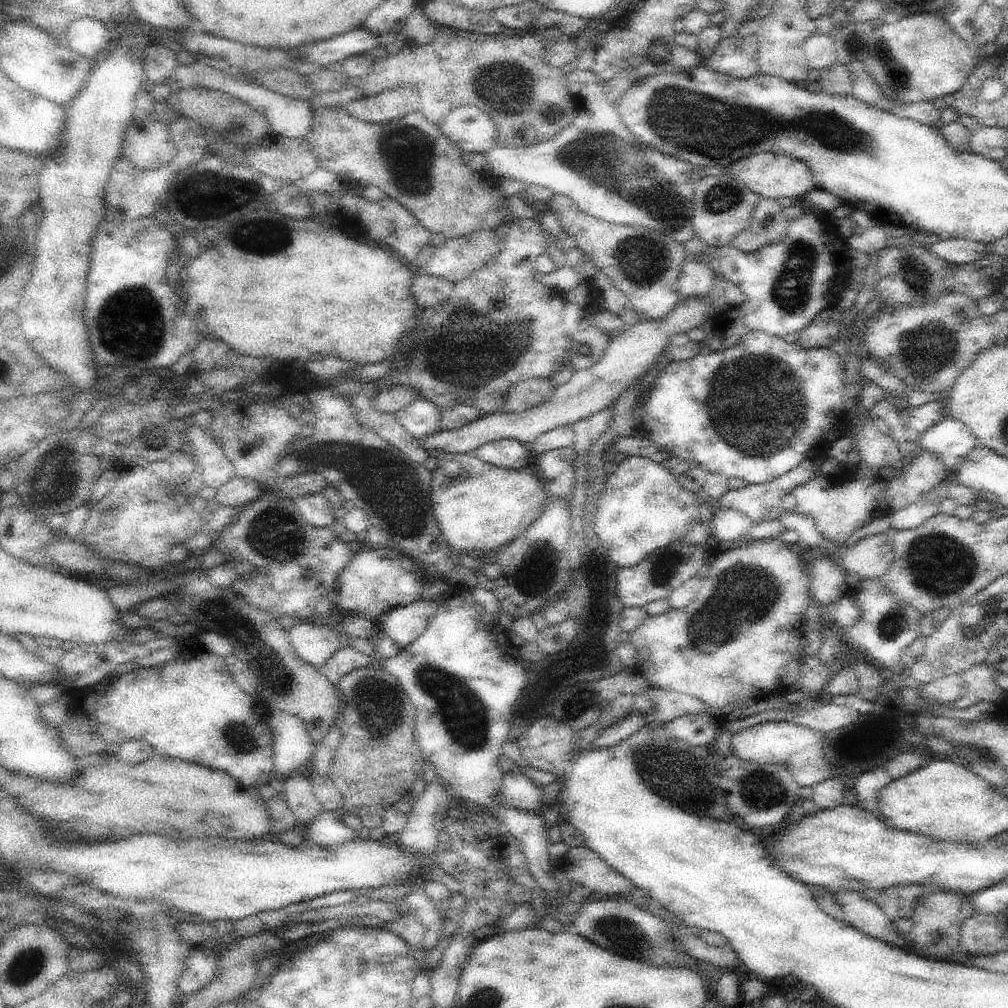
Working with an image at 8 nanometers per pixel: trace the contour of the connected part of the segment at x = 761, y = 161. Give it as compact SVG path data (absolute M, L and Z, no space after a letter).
M756 153L734 162L729 168L730 176L738 178L740 182L745 182L746 186L752 192L756 192L761 199L780 200L780 198L795 196L804 198L812 188L816 187L810 168L802 160L792 158L790 154Z

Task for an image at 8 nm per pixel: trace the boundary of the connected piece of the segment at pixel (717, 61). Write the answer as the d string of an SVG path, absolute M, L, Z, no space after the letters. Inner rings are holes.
M755 34L743 38L723 37L706 64L708 68L732 78L755 76L759 73L758 38Z

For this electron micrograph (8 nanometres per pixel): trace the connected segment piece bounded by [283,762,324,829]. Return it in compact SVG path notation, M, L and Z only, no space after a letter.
M308 762L308 766L290 772L284 780L283 797L301 829L307 829L310 824L314 824L314 820L318 820L324 812L322 804L312 792L312 771L313 762Z

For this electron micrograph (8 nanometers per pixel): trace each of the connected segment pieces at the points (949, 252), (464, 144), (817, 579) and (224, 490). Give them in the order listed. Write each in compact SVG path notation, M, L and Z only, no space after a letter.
M945 239L936 244L926 244L924 248L950 264L964 265L981 260L988 254L988 245L968 239Z
M472 105L453 110L441 131L463 152L486 153L498 143L498 128L492 118Z
M831 556L816 558L810 562L809 571L811 576L811 591L815 594L817 602L821 605L834 601L837 596L842 597L845 595L848 584L852 580L841 567L839 559Z
M235 477L216 492L215 500L218 500L219 505L232 506L241 511L261 496L262 488L256 480Z

